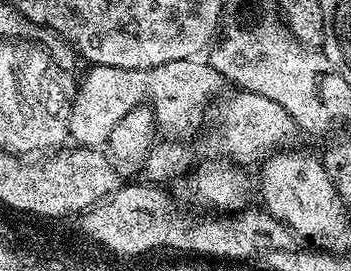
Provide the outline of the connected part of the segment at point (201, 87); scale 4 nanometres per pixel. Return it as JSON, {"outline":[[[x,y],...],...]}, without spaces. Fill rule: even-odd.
{"outline":[[[203,58],[165,62],[145,70],[125,70],[121,66],[100,64],[92,64],[86,70],[88,72],[79,80],[79,89],[76,92],[74,89],[67,123],[68,137],[80,148],[102,149],[108,143],[113,126],[129,110],[143,105],[154,109],[160,133],[168,132],[171,138],[187,138],[202,124],[204,127],[205,113],[225,88],[223,76]],[[115,86],[119,94],[115,94]]]}

